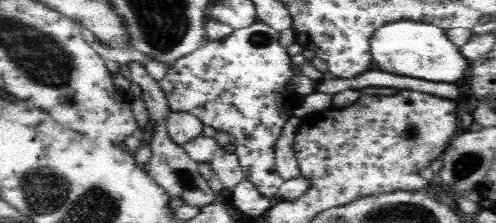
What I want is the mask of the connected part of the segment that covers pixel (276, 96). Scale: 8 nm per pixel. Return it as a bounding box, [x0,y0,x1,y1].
[159,20,300,198]

